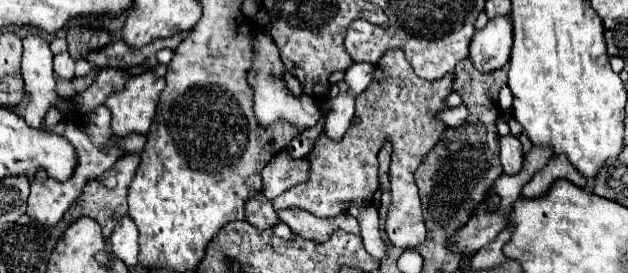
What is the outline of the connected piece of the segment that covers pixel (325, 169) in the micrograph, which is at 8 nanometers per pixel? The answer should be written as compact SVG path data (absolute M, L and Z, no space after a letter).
M401 49L387 51L375 67L375 81L371 83L371 89L357 99L355 121L351 123L349 131L339 141L329 139L325 133L319 135L311 153L307 155L311 163L309 181L295 185L283 195L275 197L273 207L299 207L317 217L335 217L347 211L351 205L361 207L363 203L371 203L379 183L377 153L385 141L391 141L393 152L389 175L393 203L389 207L385 231L389 241L401 249L419 247L425 241L425 223L414 172L447 129L437 115L447 109L445 97L453 93L453 77L455 73L449 73L439 81L419 79L409 67L409 61Z

